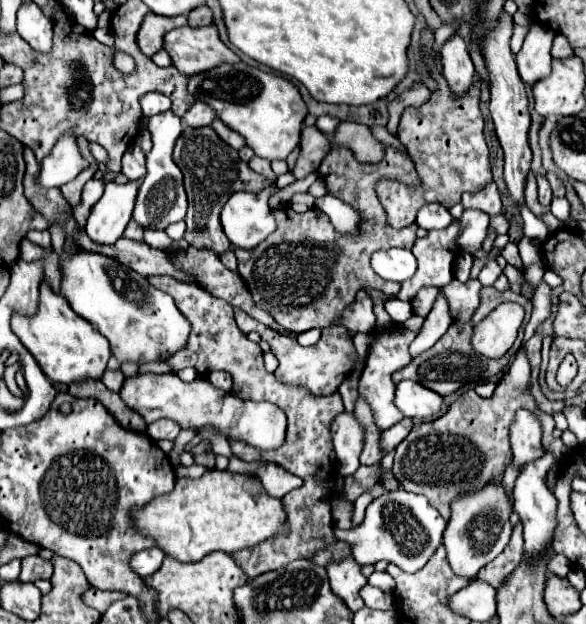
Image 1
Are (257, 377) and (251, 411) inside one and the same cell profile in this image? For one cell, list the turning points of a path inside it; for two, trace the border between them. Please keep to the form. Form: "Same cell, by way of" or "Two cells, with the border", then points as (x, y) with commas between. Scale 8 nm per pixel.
Two cells, with the border (229, 392), (234, 396), (241, 397), (242, 400), (271, 402), (278, 406), (278, 408), (281, 408), (287, 416), (286, 431)

